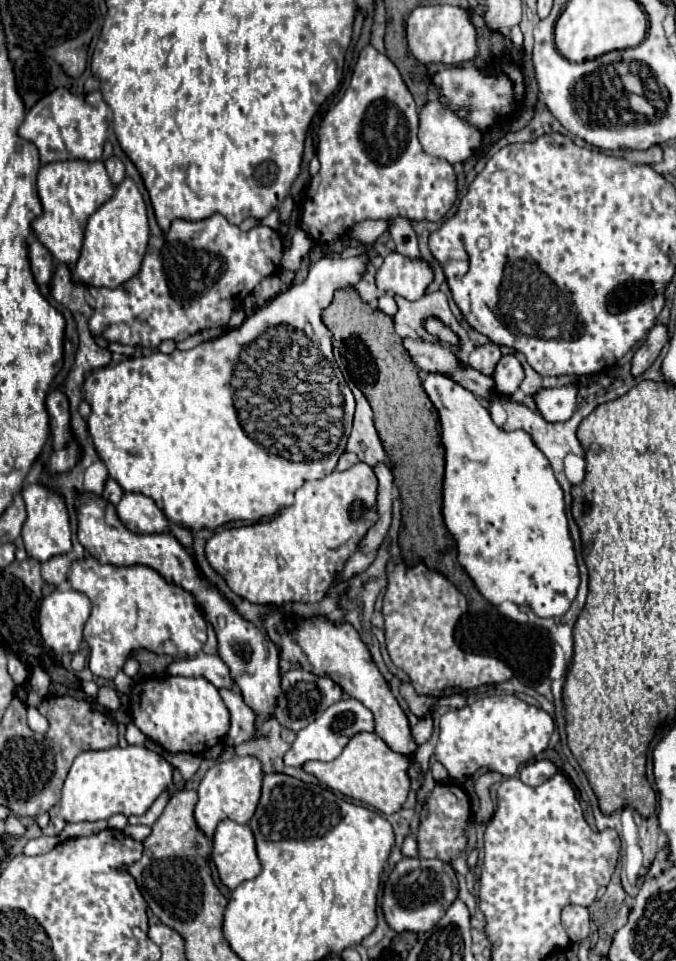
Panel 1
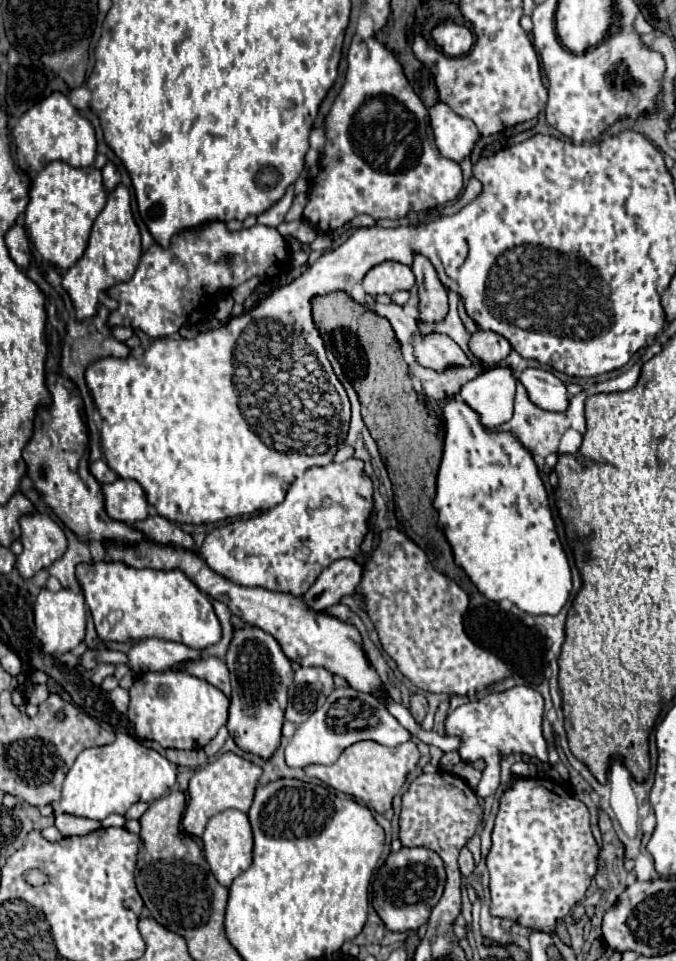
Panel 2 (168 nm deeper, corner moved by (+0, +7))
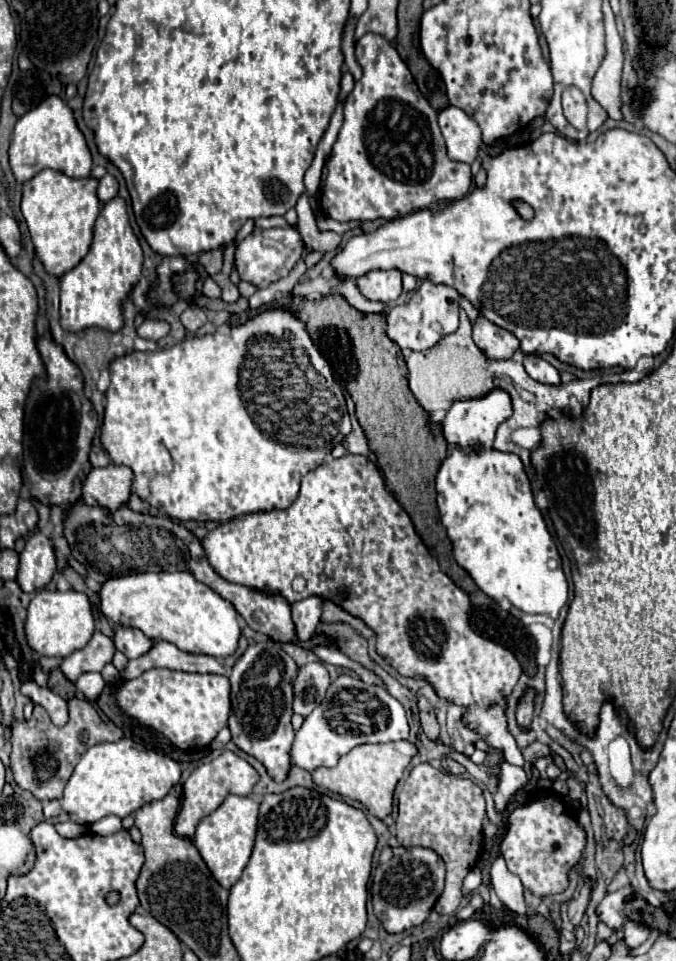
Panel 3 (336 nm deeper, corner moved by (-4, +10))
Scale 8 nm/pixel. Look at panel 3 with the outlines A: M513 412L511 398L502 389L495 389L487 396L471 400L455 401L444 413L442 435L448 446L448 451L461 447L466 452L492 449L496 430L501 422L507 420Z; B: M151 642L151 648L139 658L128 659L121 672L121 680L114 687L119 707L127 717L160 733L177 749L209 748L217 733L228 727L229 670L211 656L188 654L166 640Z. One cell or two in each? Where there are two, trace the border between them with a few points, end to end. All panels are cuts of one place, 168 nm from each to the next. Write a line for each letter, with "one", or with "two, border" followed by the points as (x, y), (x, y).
A: one
B: two, border (227, 675), (153, 667), (146, 669), (136, 677), (121, 680)

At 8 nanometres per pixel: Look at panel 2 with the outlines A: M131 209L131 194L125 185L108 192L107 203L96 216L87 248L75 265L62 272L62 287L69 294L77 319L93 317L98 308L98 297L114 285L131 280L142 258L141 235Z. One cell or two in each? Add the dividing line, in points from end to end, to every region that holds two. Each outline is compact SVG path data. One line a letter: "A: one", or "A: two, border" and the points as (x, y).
A: one

